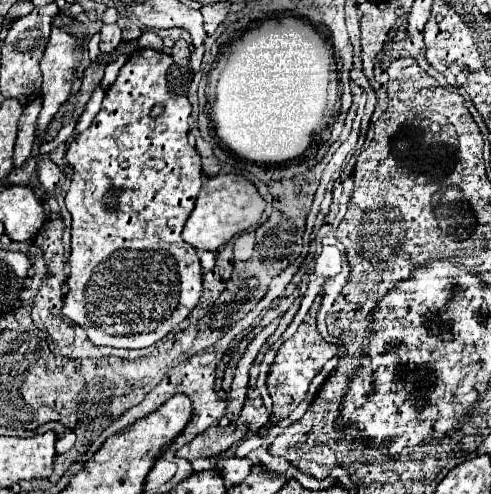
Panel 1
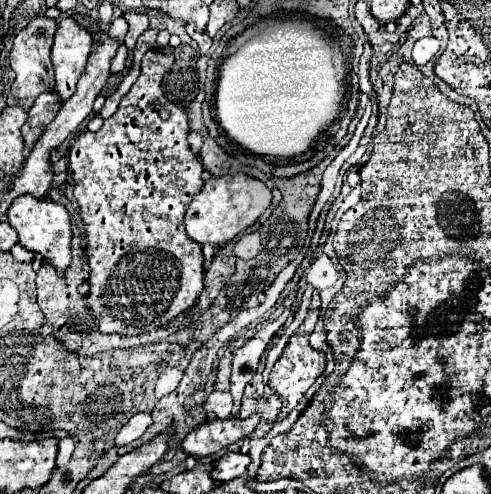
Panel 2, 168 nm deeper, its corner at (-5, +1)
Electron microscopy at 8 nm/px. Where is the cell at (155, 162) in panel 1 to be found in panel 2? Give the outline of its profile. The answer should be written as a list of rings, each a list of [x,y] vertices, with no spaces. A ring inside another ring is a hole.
[[[148,50],[142,58],[140,76],[130,92],[120,100],[116,114],[104,120],[104,126],[98,132],[82,132],[68,150],[74,198],[86,230],[84,252],[90,266],[90,292],[86,300],[102,334],[140,336],[144,332],[152,332],[158,328],[158,318],[162,318],[160,326],[174,320],[178,314],[192,308],[204,290],[202,248],[190,240],[184,230],[188,204],[204,186],[204,166],[188,144],[188,114],[184,108],[170,102],[162,90],[162,80],[170,72],[172,64],[174,54]]]

